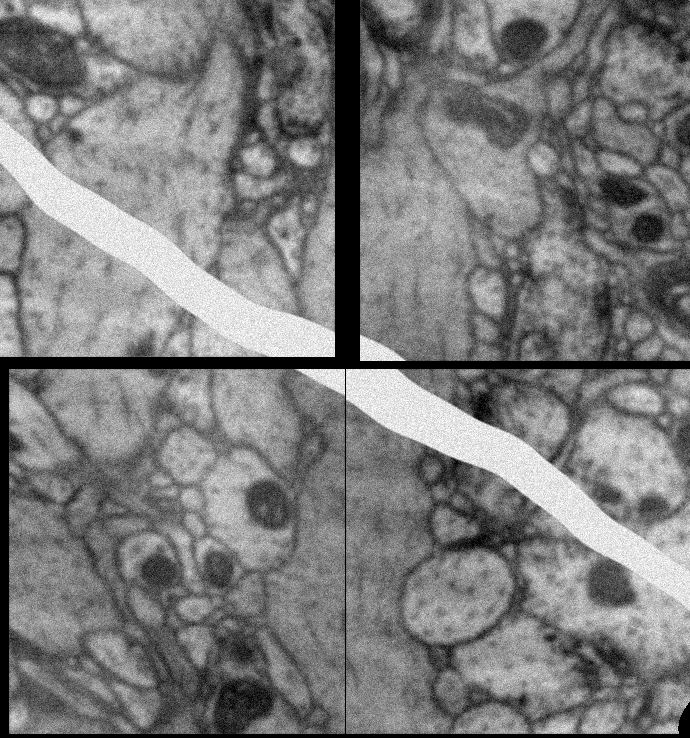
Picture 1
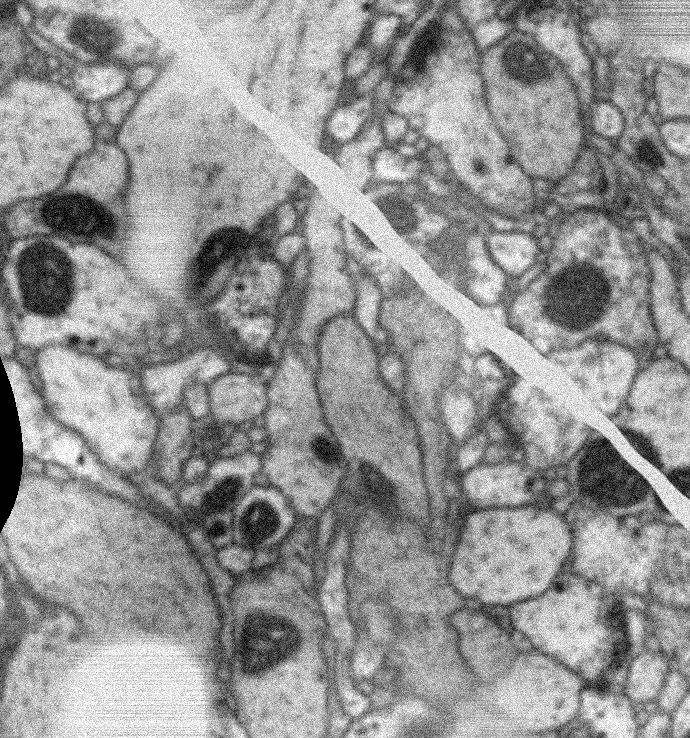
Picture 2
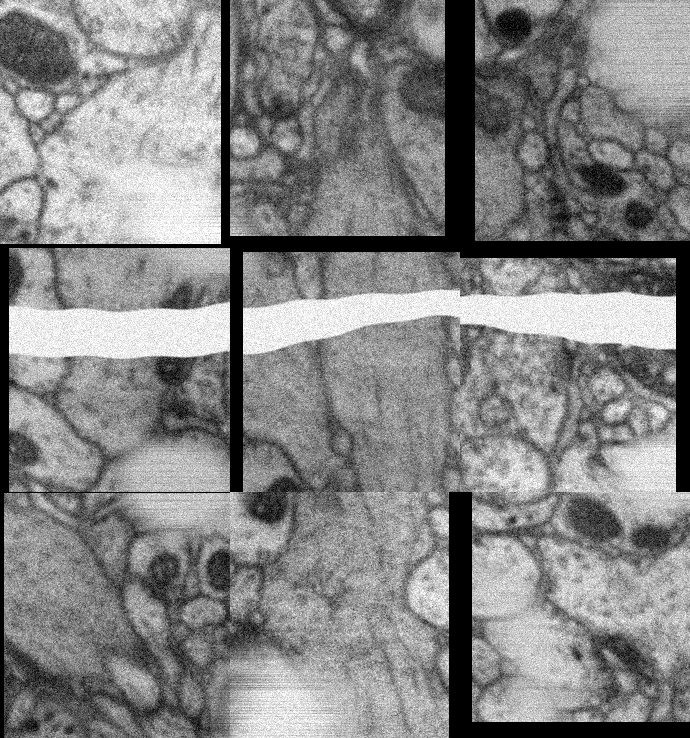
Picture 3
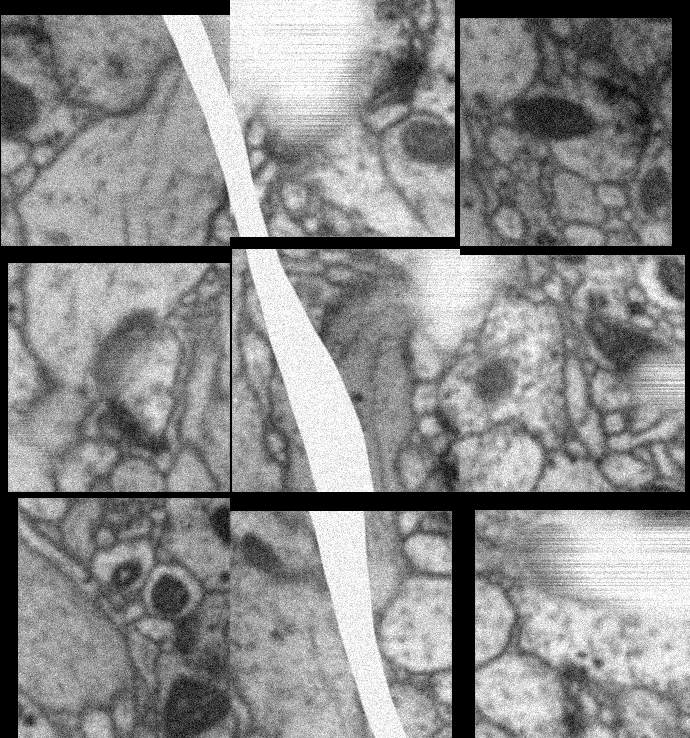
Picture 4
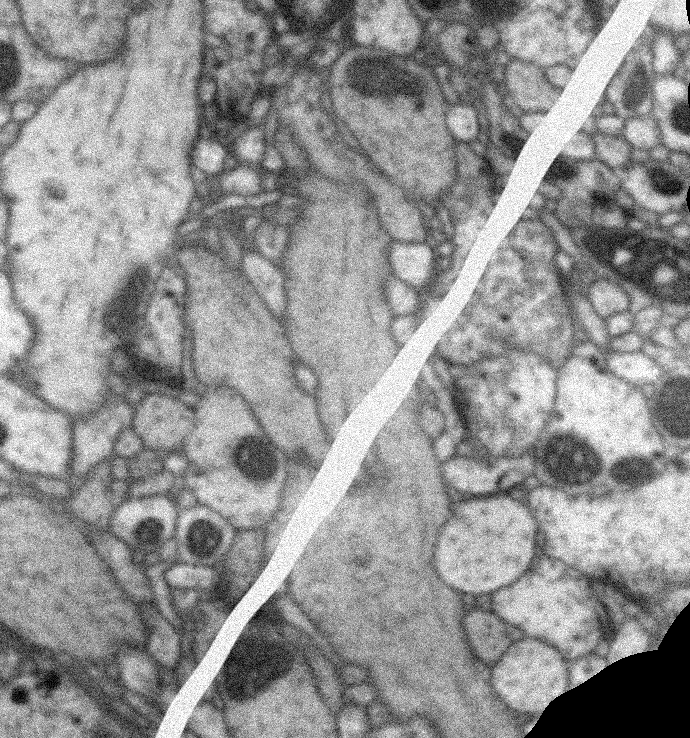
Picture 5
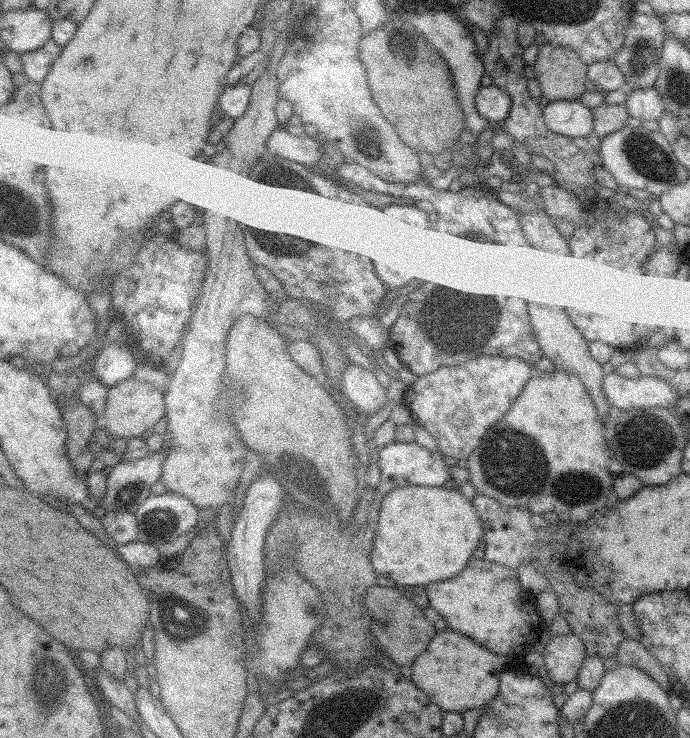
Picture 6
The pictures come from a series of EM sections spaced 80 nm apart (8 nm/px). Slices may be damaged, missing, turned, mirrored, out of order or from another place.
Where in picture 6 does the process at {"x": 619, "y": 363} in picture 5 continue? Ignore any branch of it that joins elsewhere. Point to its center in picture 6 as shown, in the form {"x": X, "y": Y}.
{"x": 625, "y": 394}

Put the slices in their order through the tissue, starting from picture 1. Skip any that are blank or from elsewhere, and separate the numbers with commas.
1, 3, 5, 4, 2, 6

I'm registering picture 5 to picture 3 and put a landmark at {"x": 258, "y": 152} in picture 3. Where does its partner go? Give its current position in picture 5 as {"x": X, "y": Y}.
{"x": 224, "y": 167}

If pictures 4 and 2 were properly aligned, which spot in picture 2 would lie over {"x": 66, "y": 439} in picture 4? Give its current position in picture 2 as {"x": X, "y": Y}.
{"x": 158, "y": 360}

